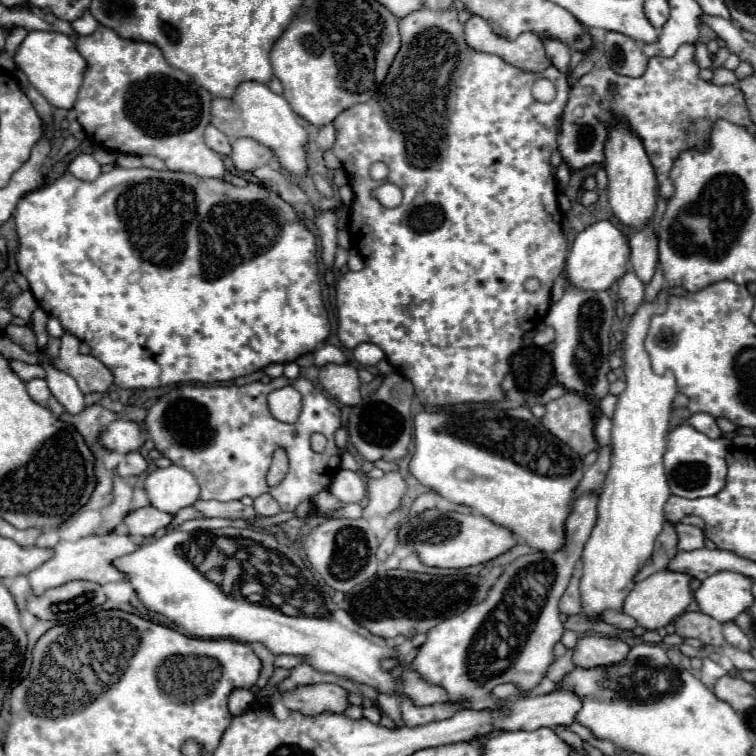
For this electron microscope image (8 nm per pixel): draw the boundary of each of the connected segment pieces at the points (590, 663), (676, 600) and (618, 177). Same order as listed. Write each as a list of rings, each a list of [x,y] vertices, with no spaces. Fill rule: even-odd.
[[[578,637],[578,643],[572,653],[572,663],[578,667],[598,667],[598,665],[614,665],[624,661],[628,653],[628,645],[620,639],[610,637]]]
[[[658,571],[644,581],[636,583],[634,589],[628,593],[622,605],[622,613],[630,615],[636,619],[636,623],[644,629],[660,629],[666,627],[670,621],[674,621],[678,615],[682,615],[692,601],[692,591],[690,591],[690,581],[686,573],[674,573],[674,571]]]
[[[620,123],[608,137],[604,147],[604,169],[608,173],[608,201],[612,207],[614,217],[630,227],[630,229],[644,229],[656,207],[656,175],[650,165],[650,159],[636,135],[630,133],[626,123]]]

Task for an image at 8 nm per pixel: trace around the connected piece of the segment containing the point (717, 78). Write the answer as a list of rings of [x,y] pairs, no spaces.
[[[718,67],[718,69],[714,71],[712,83],[716,83],[716,85],[732,85],[732,83],[736,83],[736,81],[738,81],[738,79],[736,79],[734,71],[728,71],[728,69],[724,69],[724,67]]]

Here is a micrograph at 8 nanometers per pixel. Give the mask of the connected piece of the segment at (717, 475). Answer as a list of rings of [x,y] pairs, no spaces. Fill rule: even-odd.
[[[680,425],[668,435],[668,451],[664,455],[664,467],[670,491],[686,499],[698,499],[716,495],[726,481],[726,449],[730,441],[726,437],[710,439],[690,425]]]

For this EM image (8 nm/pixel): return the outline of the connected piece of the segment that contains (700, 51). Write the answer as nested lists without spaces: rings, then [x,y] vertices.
[[[698,43],[698,45],[696,45],[696,61],[698,61],[698,65],[700,65],[702,69],[712,67],[712,63],[714,63],[714,59],[712,59],[712,55],[710,55],[710,51],[706,49],[704,43]]]

